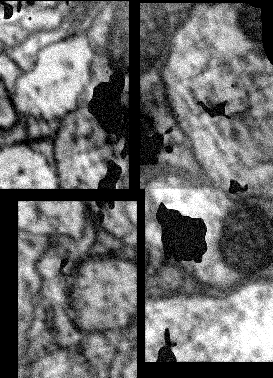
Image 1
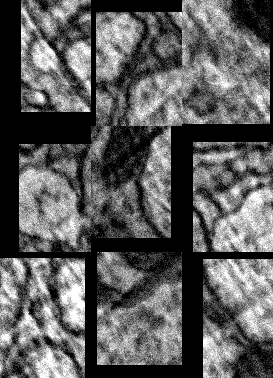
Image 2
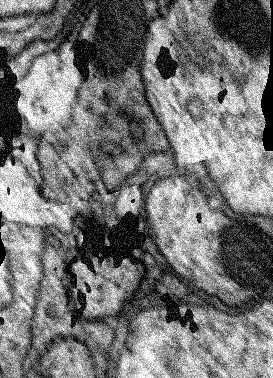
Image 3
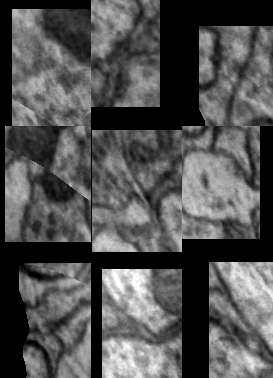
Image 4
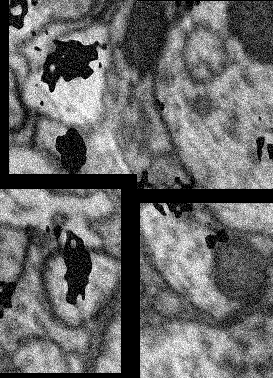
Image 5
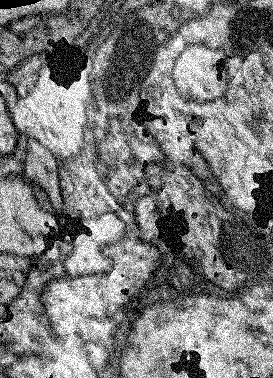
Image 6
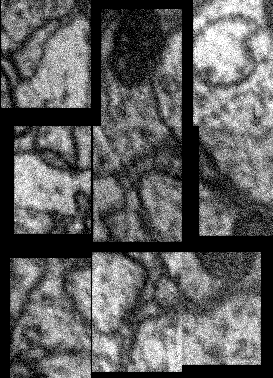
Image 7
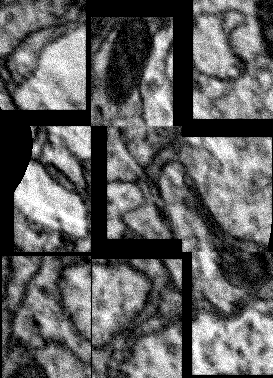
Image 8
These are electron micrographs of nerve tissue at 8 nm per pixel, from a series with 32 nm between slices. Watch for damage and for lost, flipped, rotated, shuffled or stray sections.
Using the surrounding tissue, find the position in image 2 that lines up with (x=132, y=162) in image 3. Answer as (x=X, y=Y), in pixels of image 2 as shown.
(x=69, y=15)

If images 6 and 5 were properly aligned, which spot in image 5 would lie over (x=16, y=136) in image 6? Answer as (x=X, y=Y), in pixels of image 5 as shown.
(x=24, y=115)

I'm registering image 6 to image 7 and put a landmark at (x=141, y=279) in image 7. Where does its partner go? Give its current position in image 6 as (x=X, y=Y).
(x=156, y=264)

